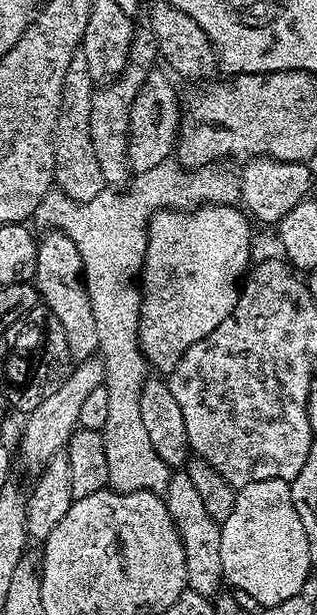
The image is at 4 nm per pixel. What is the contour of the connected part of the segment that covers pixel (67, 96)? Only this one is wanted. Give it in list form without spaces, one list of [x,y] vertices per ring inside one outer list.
[[[76,52],[69,60],[69,68],[65,72],[65,84],[61,92],[61,108],[55,125],[55,180],[54,185],[62,193],[69,195],[74,202],[88,202],[107,186],[105,176],[101,176],[101,164],[97,164],[97,155],[93,152],[93,140],[89,140],[89,108],[93,106],[96,87],[89,76],[89,68],[85,64],[85,56]]]

